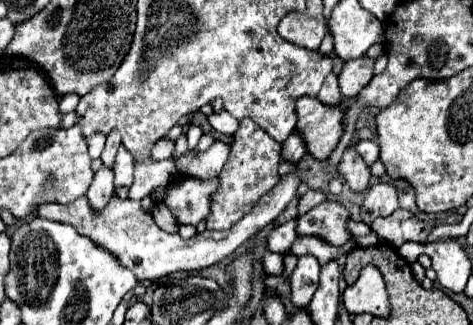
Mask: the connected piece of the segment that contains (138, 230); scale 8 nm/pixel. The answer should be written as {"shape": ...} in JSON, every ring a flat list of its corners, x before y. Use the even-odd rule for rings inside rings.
{"shape":[[290,173,286,177,280,179,280,183,268,191,258,205,254,205,254,209,242,217,236,225,232,225,228,231,204,231,204,233,196,233,192,239,182,239,178,233,166,233,162,231,150,213,146,213,140,205,140,201,130,201,130,199,118,199,116,195,112,195,108,207,100,213,92,211,88,205,86,197,80,197,74,203,68,205,58,205,58,203,46,203,40,205,38,211,34,215,42,217,42,219,52,219,52,221,60,221,60,223,70,223,78,233,82,233,84,237,88,237,90,241,94,241,94,245,108,249,110,255,114,255,122,267,130,269,138,279,162,279,168,277,172,273,178,271,200,271,206,269,218,261,222,261,224,257,232,255,240,245,244,245,248,239,252,239,254,235,258,235,268,223,272,223,278,213,292,201,292,197,296,195,296,189,300,185,300,179,296,173]]}

